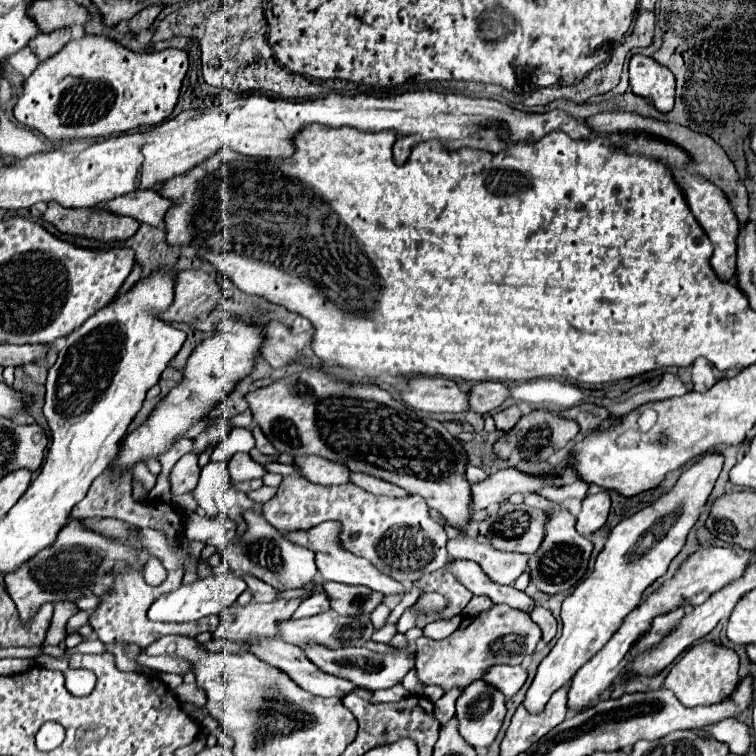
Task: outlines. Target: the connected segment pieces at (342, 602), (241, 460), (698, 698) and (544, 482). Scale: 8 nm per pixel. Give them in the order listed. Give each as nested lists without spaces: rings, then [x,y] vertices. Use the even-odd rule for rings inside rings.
[[[324,582],[324,592],[330,598],[332,610],[336,610],[342,616],[370,614],[384,598],[380,592],[370,592],[370,590],[372,588],[366,588],[366,586]]]
[[[238,452],[234,454],[234,458],[228,462],[228,470],[230,470],[230,478],[232,482],[240,482],[240,480],[252,480],[252,478],[262,478],[266,474],[266,468],[258,462],[252,460],[250,454],[246,452]]]
[[[710,640],[688,648],[664,680],[664,686],[672,690],[686,706],[716,704],[718,700],[722,700],[722,696],[728,696],[734,690],[734,684],[738,684],[738,654],[732,648]]]
[[[556,466],[548,474],[528,474],[528,472],[522,472],[518,468],[498,470],[488,480],[472,484],[474,510],[482,510],[482,508],[488,508],[490,504],[506,502],[514,492],[520,492],[520,494],[538,492],[540,488],[552,484],[556,478],[562,478],[562,474],[566,470],[568,470],[566,466],[564,468]]]

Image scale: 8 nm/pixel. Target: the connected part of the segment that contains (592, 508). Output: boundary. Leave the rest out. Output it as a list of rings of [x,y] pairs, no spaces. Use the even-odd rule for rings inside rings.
[[[600,490],[598,494],[590,494],[582,500],[582,510],[578,514],[578,522],[576,528],[582,536],[588,536],[592,532],[596,532],[598,528],[602,528],[608,520],[608,512],[610,512],[610,494],[608,490]]]

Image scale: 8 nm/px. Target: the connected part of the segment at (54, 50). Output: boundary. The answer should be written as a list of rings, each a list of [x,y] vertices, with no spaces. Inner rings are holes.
[[[70,30],[66,32],[50,32],[50,34],[38,34],[36,40],[30,40],[28,48],[38,56],[40,62],[52,58],[54,54],[58,54],[66,42],[70,40]]]

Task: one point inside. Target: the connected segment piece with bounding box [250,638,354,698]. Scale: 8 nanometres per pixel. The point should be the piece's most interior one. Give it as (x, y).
(292, 660)

